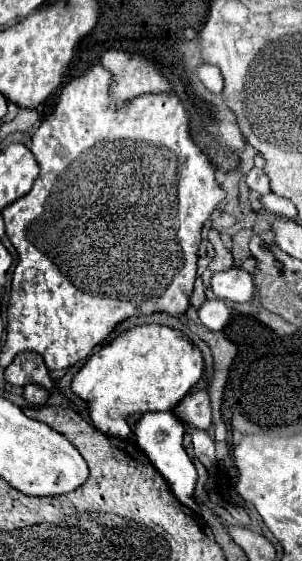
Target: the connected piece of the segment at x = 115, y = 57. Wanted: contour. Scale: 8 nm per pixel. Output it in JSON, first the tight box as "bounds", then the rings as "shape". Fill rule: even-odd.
{"bounds":[100,49,171,103],"shape":[[[111,49],[103,54],[100,63],[115,75],[113,95],[119,103],[143,93],[171,91],[169,81],[151,61],[141,55]]]}

